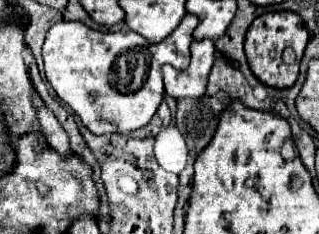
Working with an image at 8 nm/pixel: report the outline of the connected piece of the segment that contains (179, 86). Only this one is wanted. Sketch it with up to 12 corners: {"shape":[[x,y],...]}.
{"shape":[[193,39],[191,63],[163,65],[165,93],[201,97],[215,63],[211,39]]}

